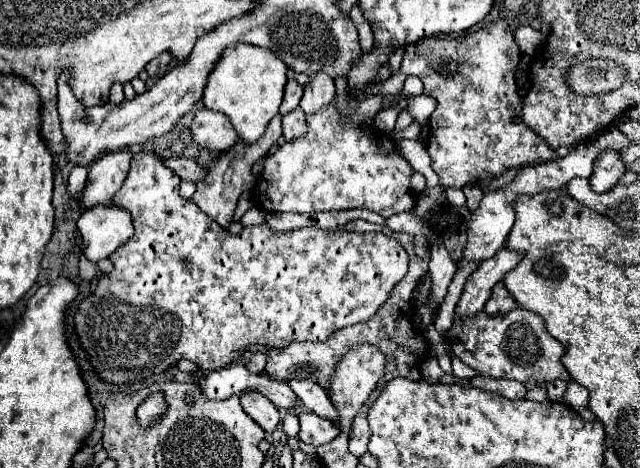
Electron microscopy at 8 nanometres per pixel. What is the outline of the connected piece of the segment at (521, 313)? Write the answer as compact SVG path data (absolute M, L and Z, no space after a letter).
M515 308L503 316L489 316L485 312L477 312L471 318L459 318L455 314L453 326L447 330L445 340L451 346L453 356L491 378L527 382L533 376L537 384L557 378L569 380L569 374L561 364L565 348L545 330L543 318L525 308Z

